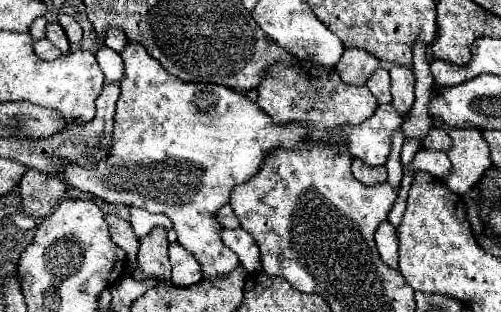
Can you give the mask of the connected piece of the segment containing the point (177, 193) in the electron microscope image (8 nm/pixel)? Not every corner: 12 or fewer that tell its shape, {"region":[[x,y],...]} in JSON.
{"region":[[140,43],[114,141],[74,189],[170,217],[220,279],[214,215],[272,149],[310,143],[246,95],[184,83]]}

